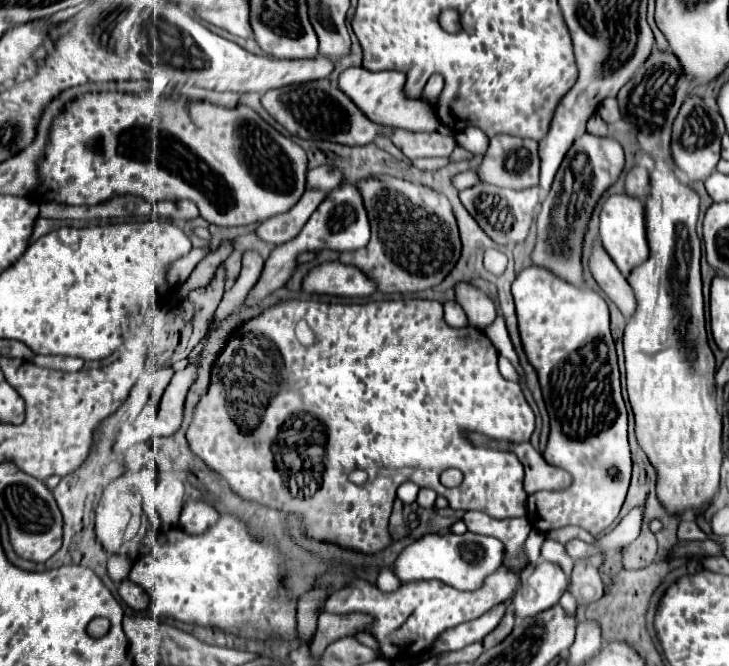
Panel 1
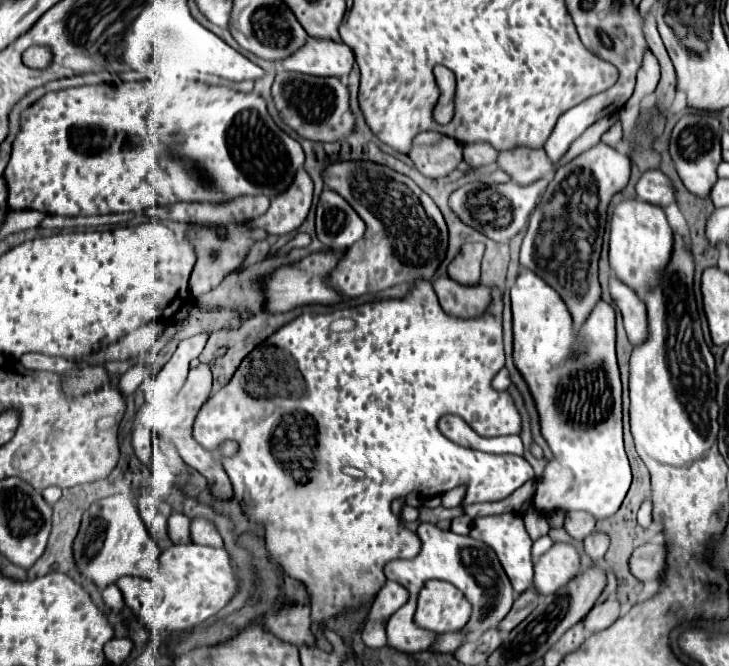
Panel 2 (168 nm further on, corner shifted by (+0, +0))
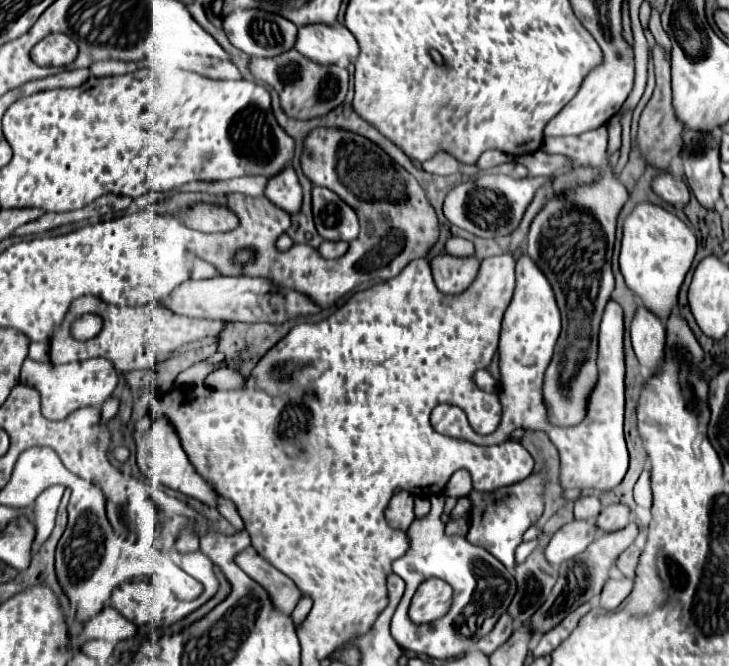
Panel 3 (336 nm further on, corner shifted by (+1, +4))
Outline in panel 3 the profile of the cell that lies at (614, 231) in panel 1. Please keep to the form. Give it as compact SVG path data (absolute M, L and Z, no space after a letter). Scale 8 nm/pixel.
M638 203L624 219L622 247L620 247L620 271L626 285L642 299L642 303L666 319L670 309L676 307L678 289L688 273L696 255L694 233L670 211L654 203Z

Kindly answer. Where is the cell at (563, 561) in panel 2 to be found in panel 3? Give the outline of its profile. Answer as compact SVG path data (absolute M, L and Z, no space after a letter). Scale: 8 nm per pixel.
M572 521L560 527L548 547L546 547L546 561L550 565L562 565L562 561L568 561L570 557L576 557L582 553L598 535L598 529L592 521Z

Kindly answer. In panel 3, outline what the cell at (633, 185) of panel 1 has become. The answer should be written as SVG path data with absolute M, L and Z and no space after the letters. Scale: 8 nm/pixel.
M664 171L652 179L652 191L674 207L684 207L690 199L690 191L688 191L686 183L682 183L668 171Z

